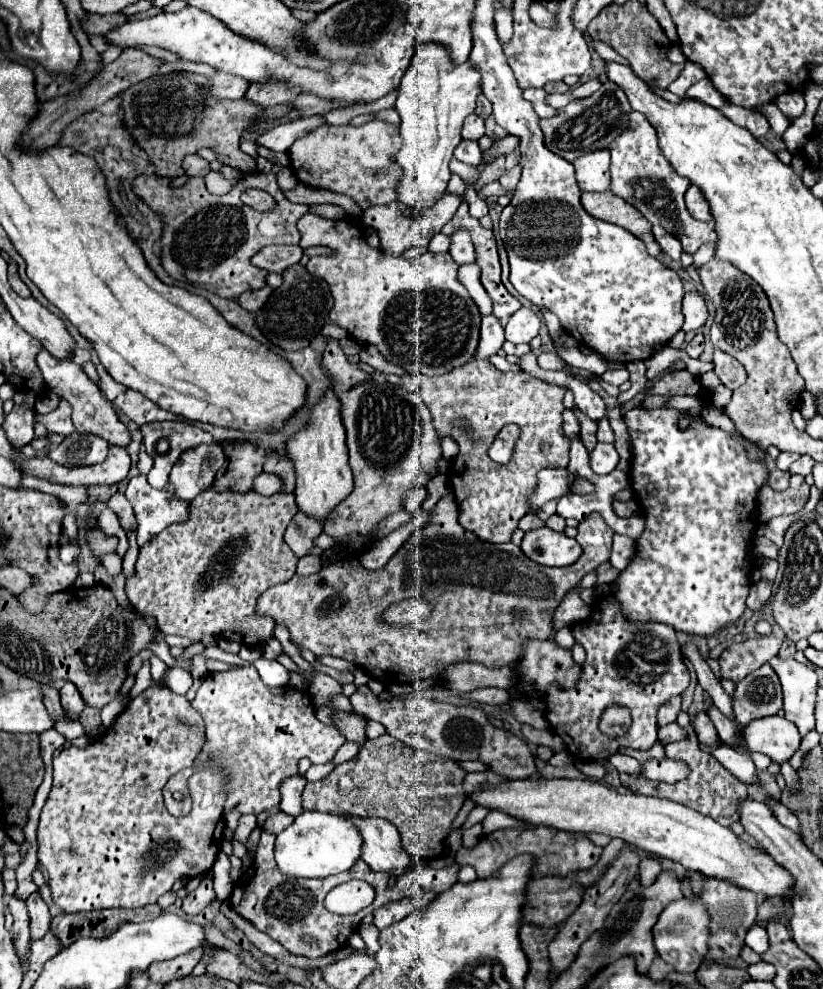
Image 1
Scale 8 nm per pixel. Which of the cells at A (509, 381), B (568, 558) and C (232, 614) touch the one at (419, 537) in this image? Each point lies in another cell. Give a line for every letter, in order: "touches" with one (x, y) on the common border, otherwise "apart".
A: touches (471, 530)
B: touches (550, 566)
C: touches (263, 592)

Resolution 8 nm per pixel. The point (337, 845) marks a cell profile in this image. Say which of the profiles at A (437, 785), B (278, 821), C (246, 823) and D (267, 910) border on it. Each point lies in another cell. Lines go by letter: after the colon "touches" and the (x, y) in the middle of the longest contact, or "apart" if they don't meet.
A: touches (321, 811)
B: touches (286, 826)
C: apart
D: touches (305, 877)

